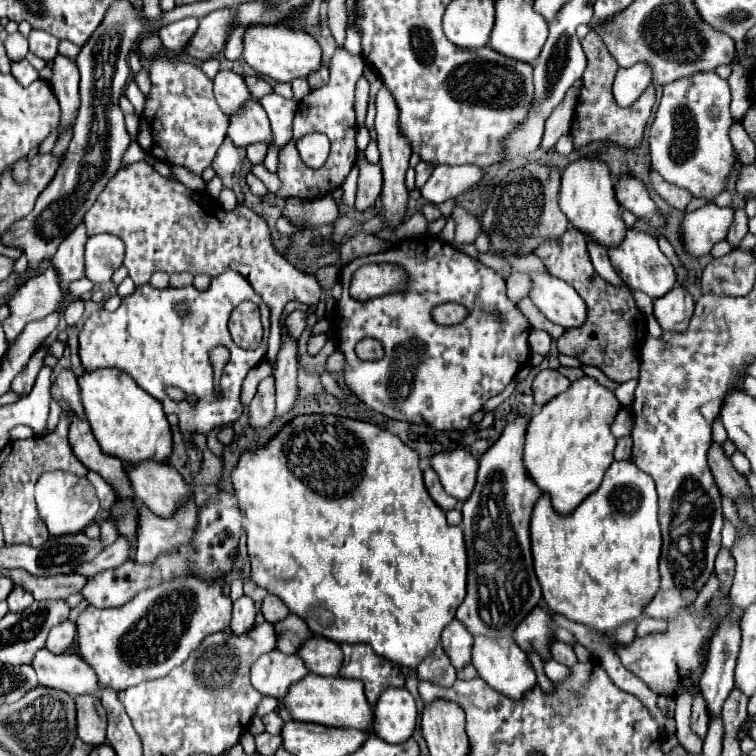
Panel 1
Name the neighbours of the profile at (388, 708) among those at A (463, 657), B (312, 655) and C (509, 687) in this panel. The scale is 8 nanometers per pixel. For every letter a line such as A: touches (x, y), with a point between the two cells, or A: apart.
A: apart
B: apart
C: apart

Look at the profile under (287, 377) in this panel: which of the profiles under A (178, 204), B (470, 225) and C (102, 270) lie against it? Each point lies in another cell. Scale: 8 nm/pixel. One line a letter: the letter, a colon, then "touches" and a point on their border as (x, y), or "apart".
A: touches (280, 341)
B: apart
C: apart

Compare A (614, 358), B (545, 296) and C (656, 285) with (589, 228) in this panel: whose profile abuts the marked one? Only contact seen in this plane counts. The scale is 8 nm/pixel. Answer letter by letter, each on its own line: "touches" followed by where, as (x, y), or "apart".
A: touches (580, 231)
B: apart
C: touches (620, 242)

